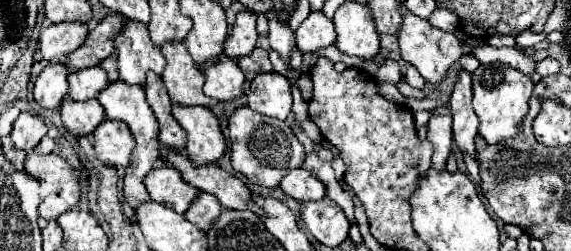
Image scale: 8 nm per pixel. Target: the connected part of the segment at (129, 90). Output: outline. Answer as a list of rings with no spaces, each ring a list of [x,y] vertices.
[[[117,81],[117,83],[111,83],[109,89],[105,89],[105,93],[99,93],[97,101],[103,105],[105,109],[105,115],[109,119],[119,119],[119,121],[125,121],[135,137],[135,149],[131,153],[131,163],[125,171],[125,183],[123,183],[123,199],[125,203],[131,205],[131,209],[137,209],[139,205],[147,203],[149,201],[149,193],[143,185],[143,177],[155,167],[155,163],[159,161],[159,155],[161,155],[161,149],[159,149],[159,125],[157,125],[157,119],[155,119],[155,113],[151,111],[151,107],[147,105],[145,101],[145,91],[141,87],[129,87],[125,85],[123,81]]]

